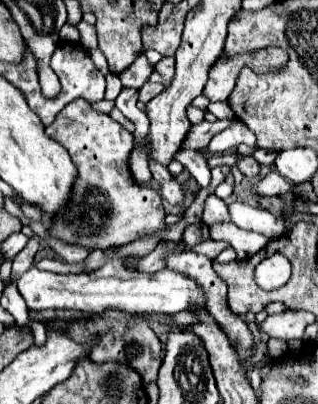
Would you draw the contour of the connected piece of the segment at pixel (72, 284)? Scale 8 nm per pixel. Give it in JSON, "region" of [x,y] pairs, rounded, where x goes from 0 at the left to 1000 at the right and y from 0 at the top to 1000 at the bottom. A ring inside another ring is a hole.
{"region":[[[355,641],[311,671],[248,681],[186,681],[97,661],[53,691],[53,710],[85,760],[110,770],[230,765],[267,775],[330,775],[355,765],[393,775],[563,775],[594,765],[607,770],[613,760],[645,760],[632,710],[619,710],[582,681],[531,666],[513,666],[500,676],[443,676],[399,666],[374,641]]]}

